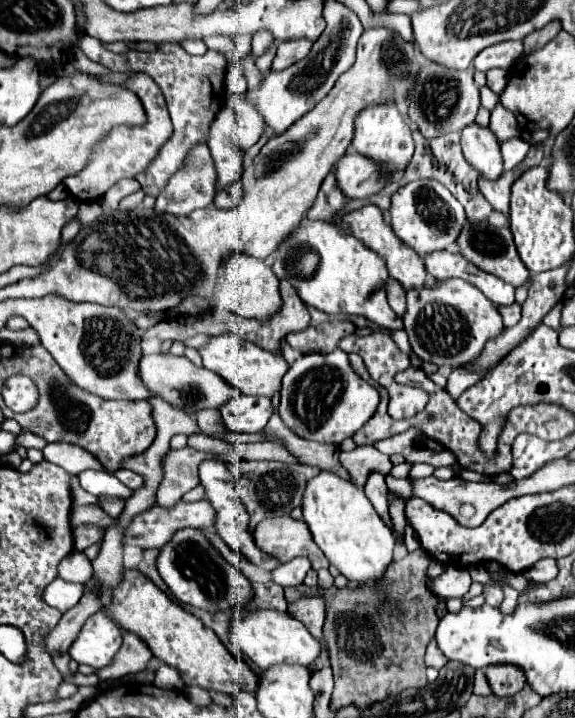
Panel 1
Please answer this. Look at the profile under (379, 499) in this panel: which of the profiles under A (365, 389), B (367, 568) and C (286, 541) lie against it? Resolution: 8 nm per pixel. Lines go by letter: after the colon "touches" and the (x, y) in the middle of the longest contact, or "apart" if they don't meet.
A: apart
B: touches (375, 509)
C: apart

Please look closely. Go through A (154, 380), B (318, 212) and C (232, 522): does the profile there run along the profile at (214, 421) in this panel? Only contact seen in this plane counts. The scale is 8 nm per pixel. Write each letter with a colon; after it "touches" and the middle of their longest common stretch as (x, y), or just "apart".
A: touches (205, 408)
B: apart
C: apart

